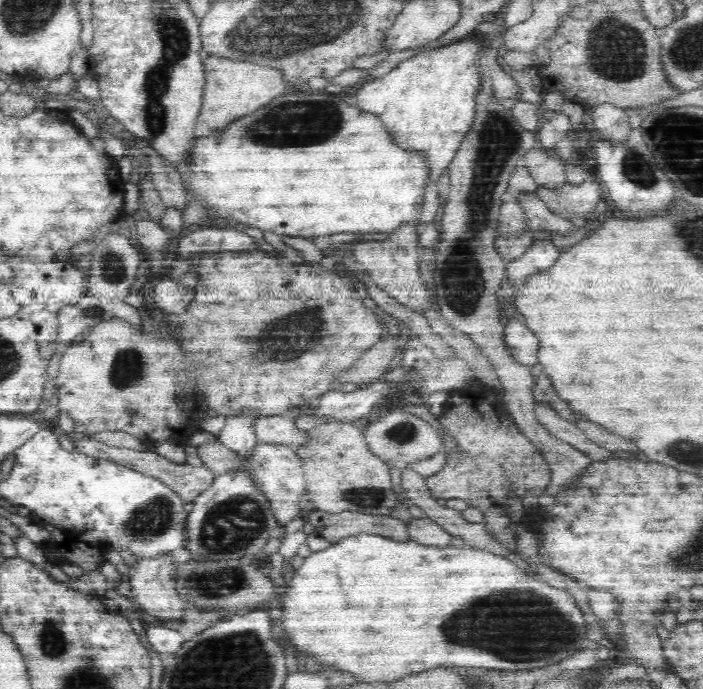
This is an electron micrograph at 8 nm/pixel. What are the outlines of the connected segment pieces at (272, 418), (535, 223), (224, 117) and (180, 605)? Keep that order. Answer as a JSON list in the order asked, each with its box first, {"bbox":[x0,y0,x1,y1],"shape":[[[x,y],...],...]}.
[{"bbox":[250,415,304,446],"shape":[[[289,415],[252,416],[250,427],[258,445],[298,446],[304,440],[304,431],[299,431]]]},{"bbox":[514,192,574,233],"shape":[[[518,192],[514,196],[518,207],[524,213],[524,224],[533,230],[546,230],[552,233],[568,233],[574,224],[562,214],[551,211],[537,192]]]},{"bbox":[199,54,289,129],"shape":[[[203,54],[205,88],[200,104],[199,120],[210,129],[220,129],[240,116],[249,114],[274,96],[289,91],[284,88],[284,74],[278,68],[252,63],[246,59],[232,59],[212,54]]]},{"bbox":[130,555,184,624],"shape":[[[172,555],[156,560],[141,560],[131,568],[130,598],[134,599],[145,614],[150,614],[162,624],[178,622],[184,618],[184,601],[178,597],[172,581]]]}]

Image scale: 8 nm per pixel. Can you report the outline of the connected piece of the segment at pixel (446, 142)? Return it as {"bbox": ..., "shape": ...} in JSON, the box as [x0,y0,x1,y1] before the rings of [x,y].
{"bbox":[351,40,481,180],"shape":[[[458,40],[456,43],[422,52],[417,56],[400,62],[390,72],[380,77],[363,80],[363,86],[356,91],[351,103],[362,112],[376,114],[386,132],[390,134],[392,142],[408,152],[414,152],[426,160],[428,166],[428,180],[436,180],[444,168],[450,164],[458,144],[462,142],[464,132],[473,120],[475,112],[474,94],[479,90],[481,76],[477,68],[477,51],[479,45],[475,41]]]}

